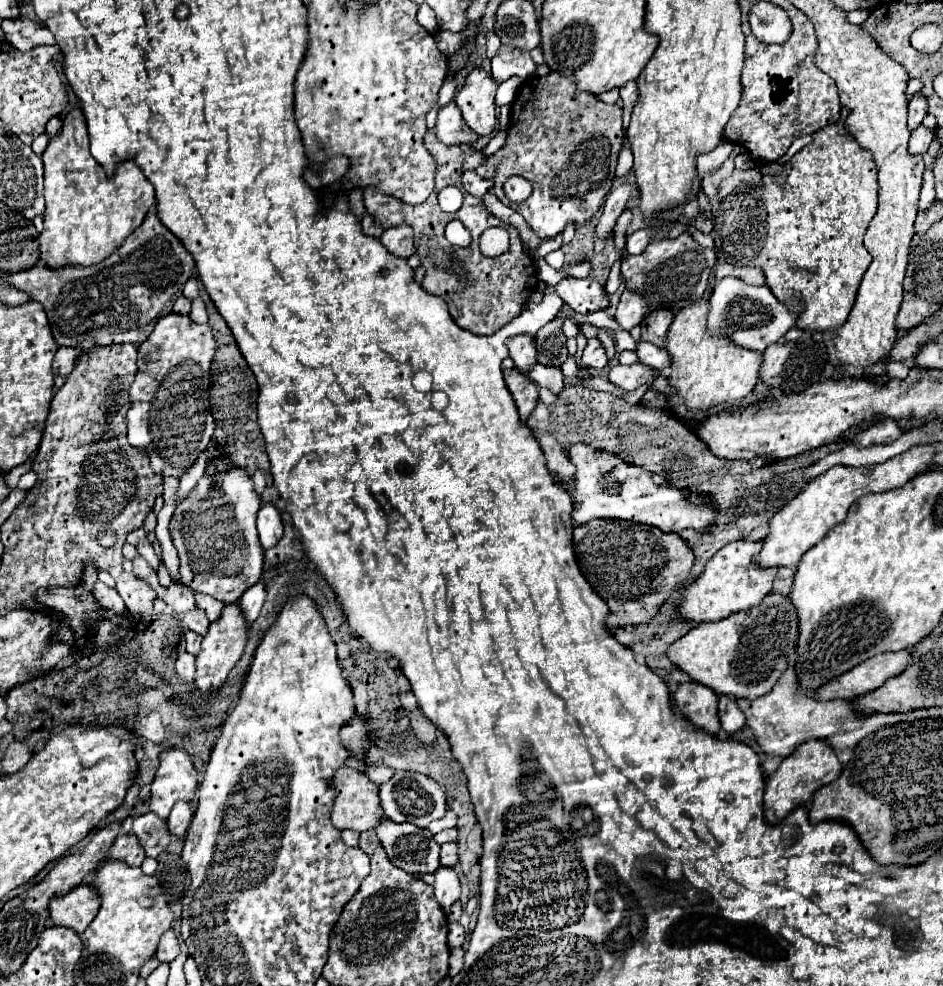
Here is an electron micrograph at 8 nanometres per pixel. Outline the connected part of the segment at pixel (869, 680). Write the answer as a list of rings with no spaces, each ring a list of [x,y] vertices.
[[[908,650],[874,656],[858,664],[858,668],[838,676],[838,680],[830,680],[830,684],[822,684],[822,688],[814,692],[814,698],[816,700],[836,700],[836,698],[854,700],[856,696],[862,696],[866,692],[880,688],[894,674],[900,674],[906,668],[906,664],[910,664],[910,660],[912,656]]]

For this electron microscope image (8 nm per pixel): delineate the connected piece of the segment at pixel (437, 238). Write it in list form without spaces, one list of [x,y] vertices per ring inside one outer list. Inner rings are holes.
[[[428,130],[424,136],[424,144],[430,150],[430,154],[436,154],[438,162],[438,174],[436,174],[436,190],[430,194],[430,198],[422,204],[406,204],[402,200],[396,200],[392,196],[386,196],[384,192],[378,192],[376,188],[364,188],[364,202],[366,210],[380,222],[384,228],[398,226],[398,224],[410,224],[414,228],[414,244],[416,244],[416,254],[422,260],[422,266],[426,268],[426,278],[422,282],[422,288],[428,294],[440,296],[446,300],[450,314],[454,322],[460,328],[466,328],[474,334],[494,334],[498,332],[504,324],[514,320],[524,304],[530,300],[530,294],[536,290],[538,278],[536,278],[536,268],[534,260],[524,252],[522,240],[518,236],[518,230],[508,226],[510,234],[510,252],[500,254],[496,258],[488,258],[480,252],[478,240],[482,232],[490,226],[502,226],[496,216],[492,216],[482,198],[474,198],[470,194],[464,194],[464,206],[456,214],[448,214],[440,210],[438,206],[438,190],[444,186],[456,184],[462,188],[462,164],[464,164],[464,152],[460,146],[446,146],[438,142],[436,130]],[[450,220],[460,220],[466,226],[472,226],[472,246],[470,248],[458,248],[452,246],[444,238],[444,228]]]

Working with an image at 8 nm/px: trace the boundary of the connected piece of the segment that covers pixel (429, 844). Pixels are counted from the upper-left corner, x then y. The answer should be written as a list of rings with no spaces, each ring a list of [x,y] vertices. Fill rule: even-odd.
[[[382,820],[376,834],[392,864],[404,872],[410,872],[410,868],[440,868],[440,846],[430,830]]]

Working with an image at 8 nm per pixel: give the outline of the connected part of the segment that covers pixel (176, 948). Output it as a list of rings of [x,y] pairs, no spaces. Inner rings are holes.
[[[168,930],[166,936],[162,936],[160,944],[158,944],[158,952],[156,952],[156,958],[160,962],[172,962],[176,956],[180,954],[180,944],[178,944],[178,938],[174,934],[174,930]]]

